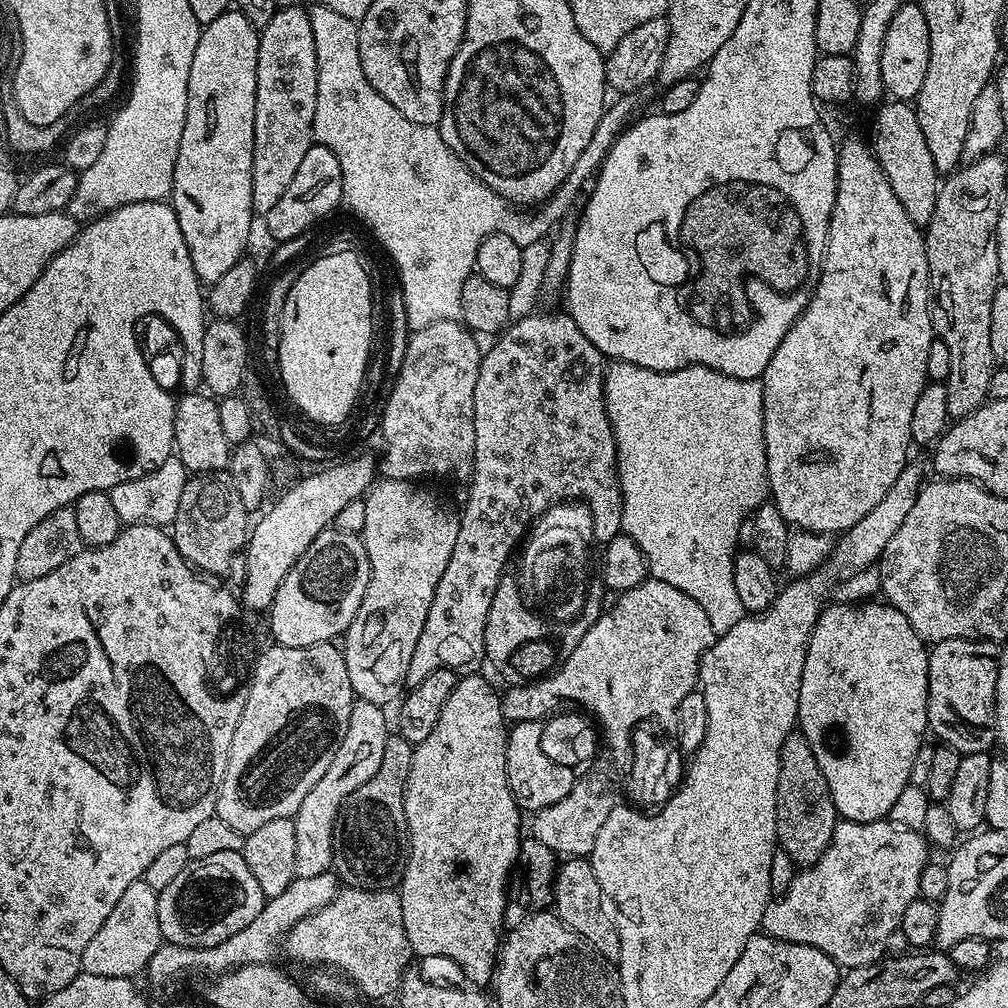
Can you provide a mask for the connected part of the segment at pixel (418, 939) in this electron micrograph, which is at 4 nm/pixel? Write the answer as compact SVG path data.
M464 674L457 679L454 694L450 694L450 698L446 698L446 706L442 706L442 714L438 717L438 726L434 726L434 734L430 734L430 738L426 738L426 742L417 744L412 749L410 778L404 791L404 809L408 823L408 865L398 885L402 902L402 926L406 926L406 938L410 942L413 953L417 957L441 956L444 960L453 960L472 979L469 981L476 986L484 986L487 980L491 981L496 971L502 933L505 931L504 911L508 905L510 881L513 879L514 869L520 859L520 841L522 839L522 833L520 833L522 809L516 804L506 774L508 728L504 719L504 711L500 709L498 692L492 689L492 684L486 677L480 675Z

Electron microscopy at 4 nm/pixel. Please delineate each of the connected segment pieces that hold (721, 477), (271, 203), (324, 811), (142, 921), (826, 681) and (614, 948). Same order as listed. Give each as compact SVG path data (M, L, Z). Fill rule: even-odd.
M618 360L609 363L604 374L604 405L608 411L610 426L614 430L614 438L616 439L616 472L620 476L620 489L622 490L622 502L624 503L622 506L623 535L634 538L634 542L638 542L638 546L642 550L642 554L648 563L648 571L650 573L651 579L661 580L662 582L670 582L670 586L674 586L678 590L682 590L682 594L690 594L690 598L694 598L694 602L698 602L698 606L702 606L702 610L706 610L706 618L710 618L710 626L713 628L713 630L715 630L715 632L719 634L721 632L725 632L726 630L730 630L732 626L738 626L738 622L744 619L746 613L744 611L744 607L742 606L741 600L738 599L738 590L735 589L734 562L736 561L736 557L738 555L738 547L736 548L736 543L738 543L740 540L740 523L742 523L743 520L745 523L745 521L747 521L749 517L751 517L752 513L758 508L758 502L754 502L754 492L750 492L750 488L754 490L754 482L750 480L750 476L752 476L752 468L750 468L750 474L746 474L746 466L744 466L744 464L746 464L746 458L752 458L752 464L754 464L756 460L760 460L760 451L764 449L758 448L758 450L756 450L756 448L752 448L752 444L750 444L750 434L752 434L752 430L756 430L756 428L764 428L764 426L756 426L756 424L764 424L763 383L761 383L759 379L739 380L733 376L722 374L713 368L702 366L701 364L691 364L690 366L679 368L673 372L659 372L658 370L648 370L642 366L634 366L630 362L622 362L621 360Z
M277 7L274 18L259 29L256 101L254 102L254 154L252 155L252 211L264 218L282 199L306 150L314 143L314 106L318 102L318 54L314 54L314 30L310 30L308 8Z
M353 699L350 710L350 722L346 722L346 734L334 750L334 759L330 761L326 774L318 778L318 782L302 798L302 806L298 806L294 822L294 835L298 841L298 858L294 858L296 875L302 878L314 878L314 874L322 874L332 868L332 835L340 808L365 782L370 782L382 766L382 753L386 751L386 742L390 735L390 716L385 709L374 702Z
M144 879L135 880L125 892L114 910L102 922L102 930L90 938L82 954L82 969L90 974L102 974L102 978L136 978L147 969L150 958L162 943L158 926L158 893L146 886Z
M832 602L820 613L818 622L810 634L810 642L806 650L806 666L802 666L802 686L798 694L798 714L796 723L799 731L804 733L806 739L812 744L814 756L818 767L826 778L829 786L830 798L836 808L837 817L840 820L853 820L854 822L874 822L887 817L890 806L902 790L906 790L910 778L910 766L914 766L914 758L918 754L920 745L925 743L928 727L928 653L926 641L906 622L906 614L902 614L887 602ZM831 728L837 728L844 735L844 749L835 752L830 745L824 741L824 735Z
M568 858L563 861L558 872L558 887L554 892L554 911L566 927L573 928L582 938L586 938L586 942L590 942L590 946L594 946L594 950L600 951L607 960L619 961L620 939L616 921L587 859Z

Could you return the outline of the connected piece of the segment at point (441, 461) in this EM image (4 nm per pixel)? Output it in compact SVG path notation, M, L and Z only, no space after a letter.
M443 320L434 322L425 328L415 329L411 333L408 345L404 348L404 361L400 364L400 373L392 384L392 393L387 393L384 402L384 411L378 420L378 432L384 435L384 457L379 457L378 468L389 480L411 480L419 481L420 476L453 476L461 482L467 481L474 470L474 382L478 382L478 370L480 369L480 358L482 347L475 335L460 320Z

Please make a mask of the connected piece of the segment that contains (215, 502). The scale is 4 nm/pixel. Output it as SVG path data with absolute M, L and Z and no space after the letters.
M231 471L189 475L186 486L182 490L182 502L178 502L178 514L170 525L171 538L187 564L212 578L227 577L233 557L245 551L249 531L250 513L242 502L242 494L238 494L238 486L232 480Z

